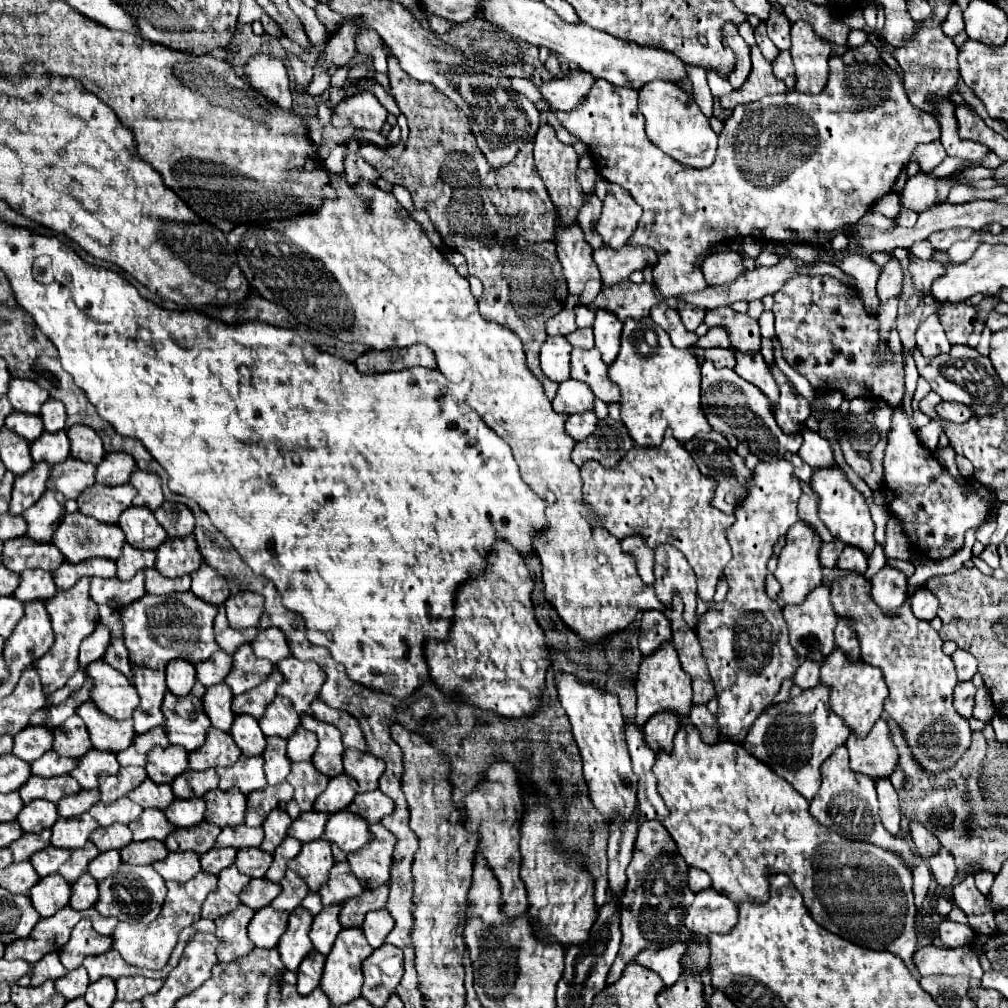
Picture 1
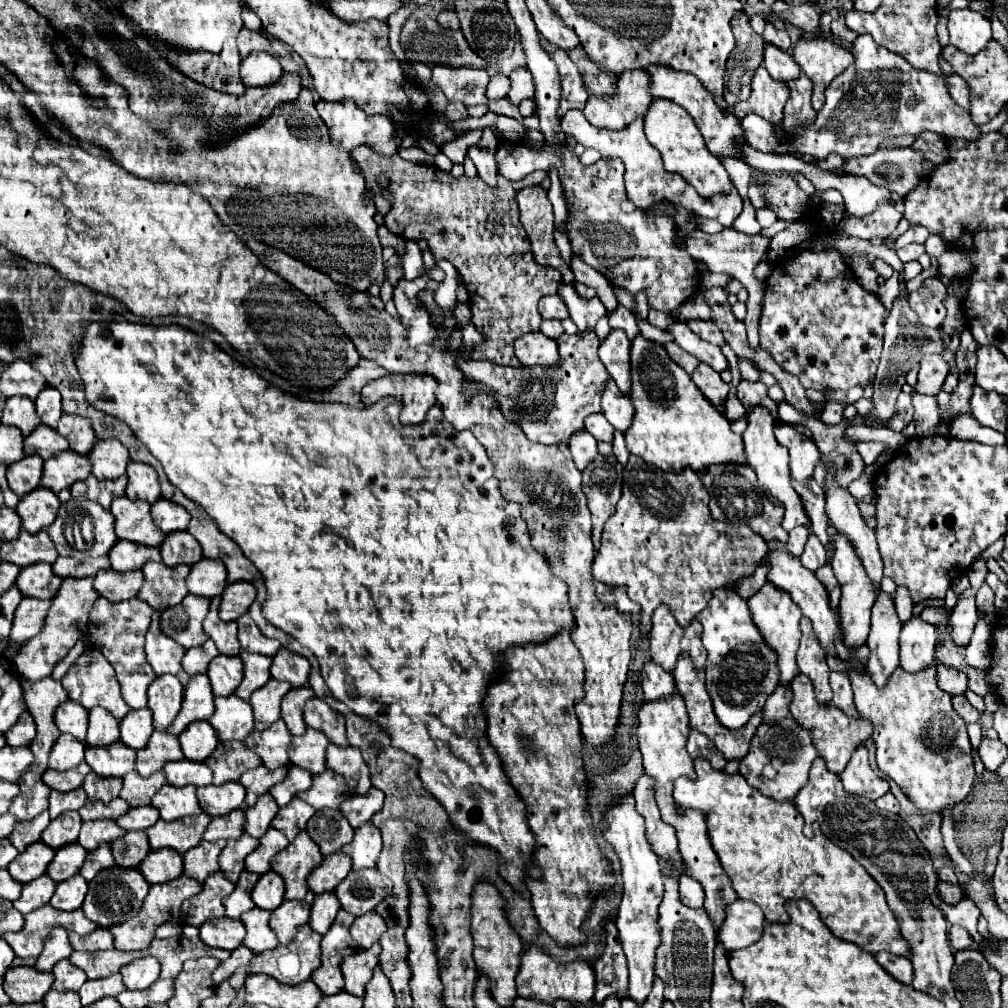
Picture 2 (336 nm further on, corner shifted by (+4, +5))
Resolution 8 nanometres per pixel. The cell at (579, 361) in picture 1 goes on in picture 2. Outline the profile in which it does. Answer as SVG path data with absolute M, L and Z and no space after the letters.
M613 380L607 382L605 386L605 392L603 392L603 414L605 418L621 432L625 432L629 426L631 426L631 420L633 420L633 414L635 414L635 408L631 404L631 400L619 392L619 388L615 386Z

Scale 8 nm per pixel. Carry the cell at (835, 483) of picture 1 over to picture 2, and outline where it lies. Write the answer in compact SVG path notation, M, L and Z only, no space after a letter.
M837 534L835 538L835 556L833 556L833 572L835 578L841 584L841 602L839 602L839 624L841 624L841 640L847 648L859 648L867 642L867 634L869 634L869 618L871 618L871 608L875 604L875 588L859 560L859 556L855 554L851 542L843 536Z

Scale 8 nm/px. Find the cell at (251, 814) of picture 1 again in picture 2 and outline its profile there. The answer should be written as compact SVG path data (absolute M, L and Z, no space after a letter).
M265 766L247 770L247 772L239 778L239 782L241 782L241 784L245 786L245 790L247 790L245 802L247 802L249 806L253 806L255 800L257 800L261 794L269 792L269 788L271 788L273 784L281 782L281 780L287 776L287 770L289 770L289 766L277 768L277 770L273 770L273 772L267 770Z

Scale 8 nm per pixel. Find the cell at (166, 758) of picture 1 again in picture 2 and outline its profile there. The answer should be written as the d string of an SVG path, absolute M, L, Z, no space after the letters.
M153 732L147 748L137 752L137 772L141 776L149 776L173 760L183 760L179 740L167 732Z

